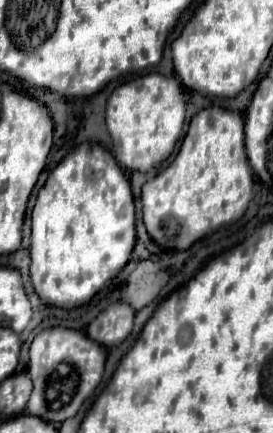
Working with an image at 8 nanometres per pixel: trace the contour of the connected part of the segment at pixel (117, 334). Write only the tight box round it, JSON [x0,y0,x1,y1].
[86,301,134,347]

